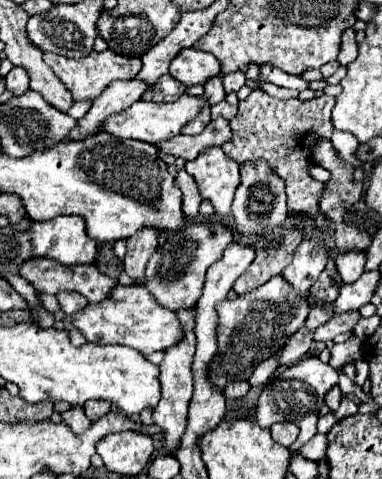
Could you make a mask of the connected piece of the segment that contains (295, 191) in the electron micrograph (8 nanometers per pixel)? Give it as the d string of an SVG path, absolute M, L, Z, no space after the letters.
M253 90L245 100L239 100L239 112L229 120L233 138L223 144L223 152L239 164L253 158L265 158L273 162L277 166L277 174L281 174L281 178L287 182L289 212L311 214L311 218L317 222L317 228L323 228L327 224L323 212L317 206L323 184L315 182L307 174L307 168L311 166L309 160L313 152L313 142L317 142L317 138L331 138L333 134L331 124L333 104L335 98L325 94L307 102L301 102L297 98L283 102L269 96L263 90Z

